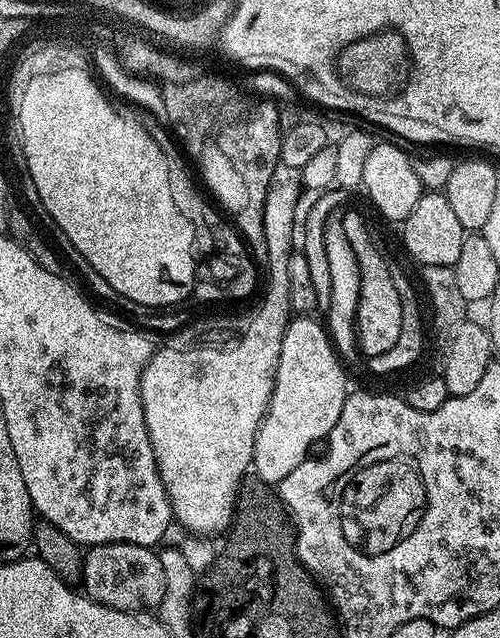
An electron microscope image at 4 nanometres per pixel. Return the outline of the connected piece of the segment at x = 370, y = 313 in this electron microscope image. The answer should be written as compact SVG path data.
M373 240L369 241L364 247L356 250L351 247L354 252L354 258L358 261L358 302L354 311L354 339L356 342L357 352L363 353L366 359L379 357L384 355L399 339L401 330L401 310L399 295L394 291L394 285L390 279L390 273L386 270L386 261L378 254L377 244Z

